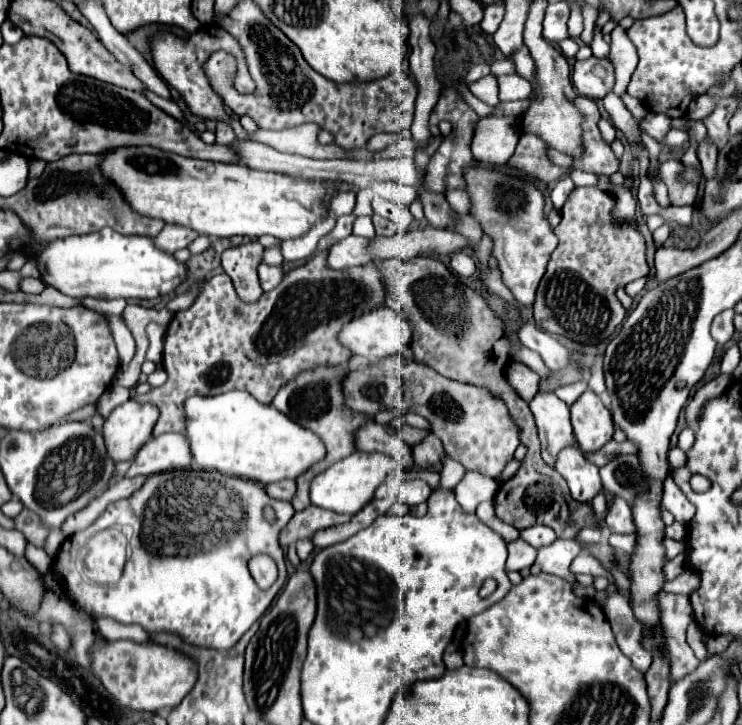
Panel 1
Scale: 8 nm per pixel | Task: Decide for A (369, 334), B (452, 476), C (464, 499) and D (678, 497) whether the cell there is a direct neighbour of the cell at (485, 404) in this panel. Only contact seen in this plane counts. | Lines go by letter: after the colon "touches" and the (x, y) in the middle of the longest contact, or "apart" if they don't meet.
A: touches (389, 356)
B: touches (458, 462)
C: touches (482, 474)
D: apart

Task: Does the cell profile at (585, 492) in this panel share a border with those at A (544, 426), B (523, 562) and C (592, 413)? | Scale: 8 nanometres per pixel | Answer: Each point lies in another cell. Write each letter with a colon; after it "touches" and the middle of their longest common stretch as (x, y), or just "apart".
A: touches (559, 452)
B: apart
C: touches (579, 447)

